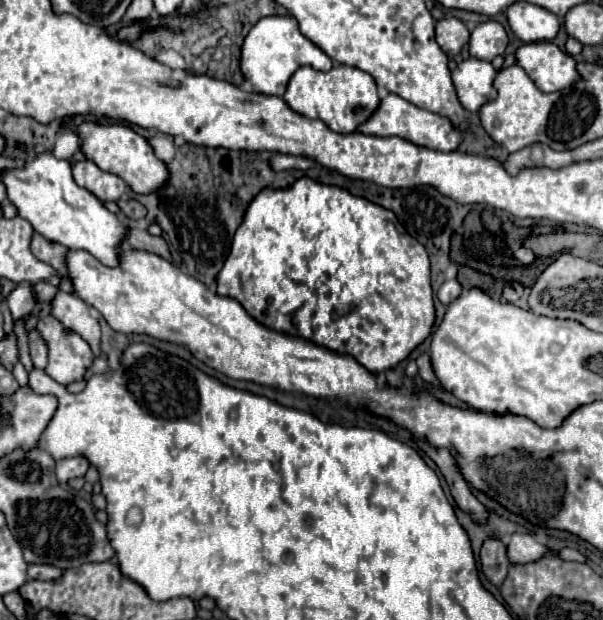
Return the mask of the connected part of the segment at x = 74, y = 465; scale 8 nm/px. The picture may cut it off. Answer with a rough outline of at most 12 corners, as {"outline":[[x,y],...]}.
{"outline":[[85,456],[57,462],[59,482],[85,476],[89,460]]}

